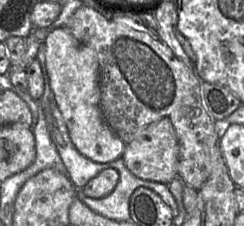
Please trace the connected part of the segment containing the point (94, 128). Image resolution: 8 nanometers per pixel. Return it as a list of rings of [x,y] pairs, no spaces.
[[[66,26],[49,29],[44,48],[45,84],[46,79],[49,80],[54,100],[76,149],[97,163],[121,158],[126,143],[108,126],[100,108],[99,63],[95,51],[80,43]]]

